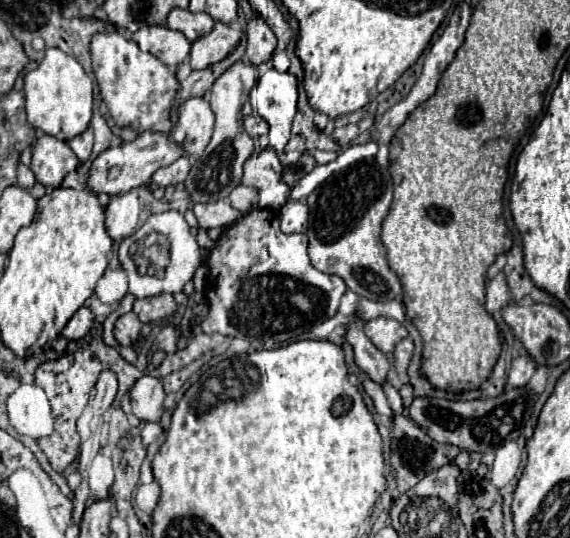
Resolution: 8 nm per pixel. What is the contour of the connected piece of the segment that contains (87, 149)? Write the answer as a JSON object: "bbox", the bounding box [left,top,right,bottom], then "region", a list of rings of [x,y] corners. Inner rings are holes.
{"bbox":[68,128,94,162],"region":[[[88,128],[88,130],[82,132],[80,136],[72,138],[68,144],[70,144],[72,152],[78,156],[78,160],[80,160],[80,162],[86,162],[86,160],[90,158],[90,154],[92,154],[92,144],[94,144],[92,128]]]}

